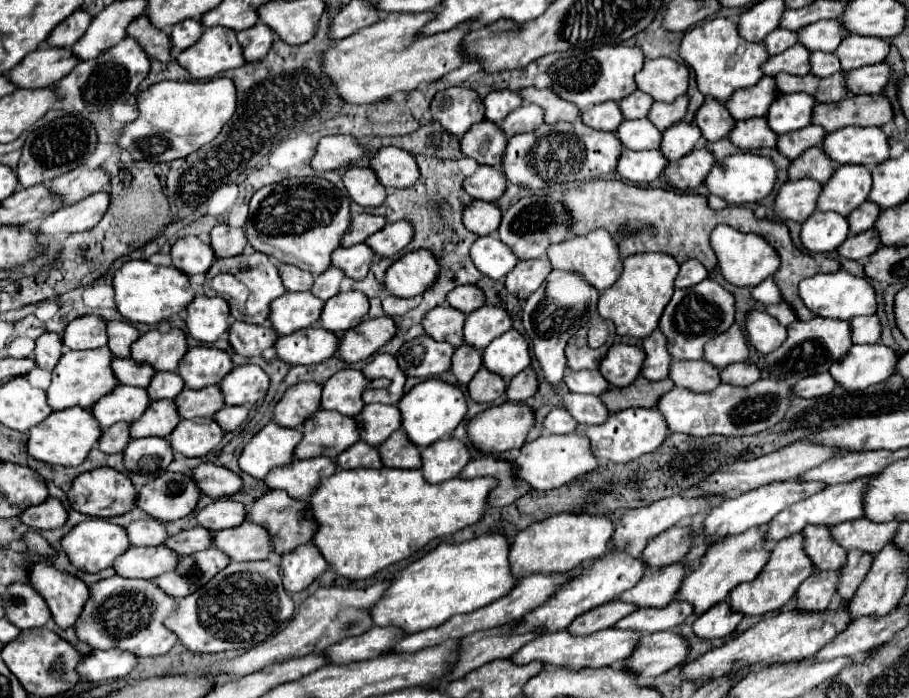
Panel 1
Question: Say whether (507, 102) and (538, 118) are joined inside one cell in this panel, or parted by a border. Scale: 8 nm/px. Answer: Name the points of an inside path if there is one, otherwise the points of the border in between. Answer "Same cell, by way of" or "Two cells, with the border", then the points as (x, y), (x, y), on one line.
Two cells, with the border (501, 126), (501, 124), (504, 122), (504, 119), (510, 113), (513, 113), (516, 109), (522, 108), (525, 105), (525, 102)

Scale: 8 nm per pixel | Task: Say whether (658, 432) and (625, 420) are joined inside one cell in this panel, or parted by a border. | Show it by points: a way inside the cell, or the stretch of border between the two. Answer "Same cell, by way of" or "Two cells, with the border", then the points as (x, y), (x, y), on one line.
Same cell, by way of (650, 424)

